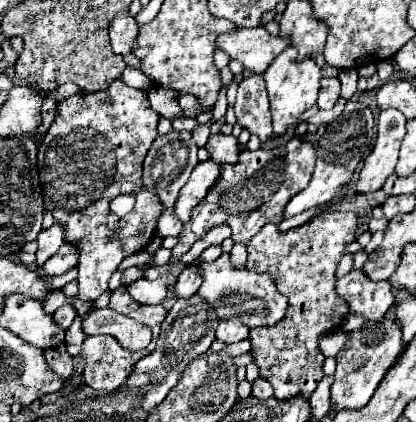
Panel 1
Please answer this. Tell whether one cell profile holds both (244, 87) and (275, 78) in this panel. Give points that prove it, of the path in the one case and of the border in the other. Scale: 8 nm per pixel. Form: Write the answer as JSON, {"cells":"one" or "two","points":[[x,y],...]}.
{"cells":"two","points":[[263,74],[267,94],[269,97],[269,110],[271,113],[274,136]]}

